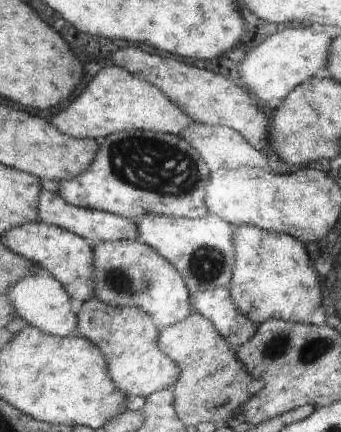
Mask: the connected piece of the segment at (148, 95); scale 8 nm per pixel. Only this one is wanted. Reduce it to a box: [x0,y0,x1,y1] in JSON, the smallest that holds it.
[49,66,193,140]

